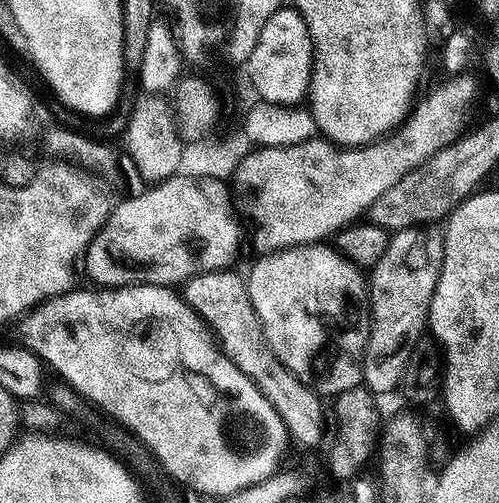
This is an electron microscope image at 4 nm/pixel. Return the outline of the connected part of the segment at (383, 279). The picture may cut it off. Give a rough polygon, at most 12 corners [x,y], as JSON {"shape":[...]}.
{"shape":[[439,228],[397,229],[366,281],[362,381],[399,390],[428,329]]}

